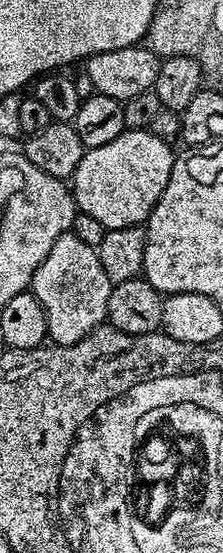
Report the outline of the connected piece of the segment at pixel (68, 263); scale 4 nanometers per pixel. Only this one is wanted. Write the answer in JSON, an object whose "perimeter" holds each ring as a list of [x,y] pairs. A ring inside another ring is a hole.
{"perimeter":[[[71,230],[55,238],[55,246],[51,246],[47,258],[39,262],[39,270],[35,270],[31,285],[33,296],[45,311],[48,339],[54,345],[74,344],[102,327],[109,314],[107,298],[111,298],[113,285],[95,248],[75,238]]]}

